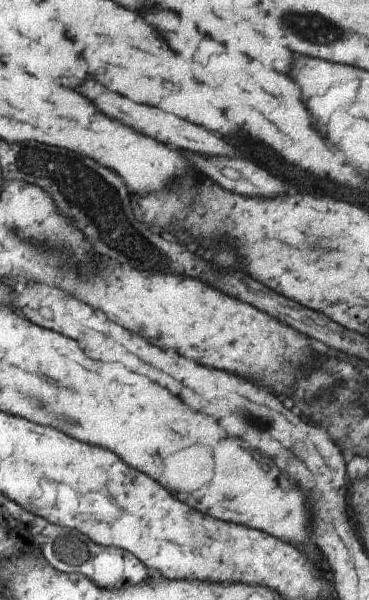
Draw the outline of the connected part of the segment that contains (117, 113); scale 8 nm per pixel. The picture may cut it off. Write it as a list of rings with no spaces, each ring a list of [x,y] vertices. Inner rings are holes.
[[[91,79],[91,81],[85,81],[85,95],[87,95],[105,115],[109,115],[109,117],[113,117],[113,119],[119,119],[119,121],[125,123],[125,125],[131,125],[133,129],[141,131],[143,135],[147,133],[147,135],[155,137],[157,141],[163,141],[165,145],[173,145],[173,147],[177,147],[177,149],[191,151],[191,153],[199,153],[199,155],[205,155],[205,157],[217,157],[217,153],[219,153],[221,157],[225,157],[225,155],[227,155],[227,157],[237,157],[237,151],[235,151],[227,141],[223,141],[221,137],[217,137],[215,133],[209,133],[209,131],[205,131],[203,127],[193,125],[193,123],[189,123],[189,121],[183,121],[183,119],[179,119],[179,117],[175,117],[175,115],[163,113],[163,111],[159,111],[157,107],[147,107],[147,105],[133,103],[131,99],[121,97],[119,93],[111,93],[107,87],[95,83],[93,79]]]

